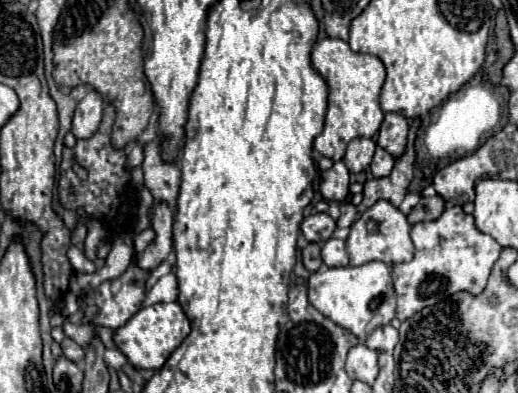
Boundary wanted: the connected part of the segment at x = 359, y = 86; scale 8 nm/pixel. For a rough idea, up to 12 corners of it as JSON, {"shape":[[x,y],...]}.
{"shape":[[323,39],[311,53],[329,85],[315,149],[341,161],[383,121],[379,57]]}

